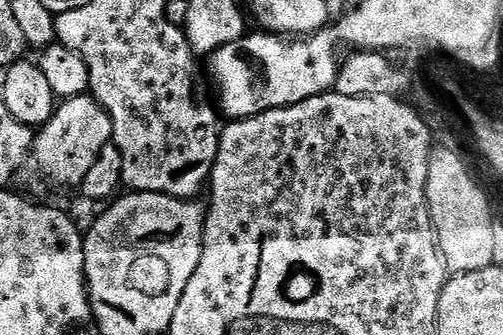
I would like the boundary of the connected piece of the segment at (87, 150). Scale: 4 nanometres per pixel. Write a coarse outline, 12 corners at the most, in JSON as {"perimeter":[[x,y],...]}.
{"perimeter":[[90,95],[66,98],[34,134],[29,161],[79,187],[111,141]]}

